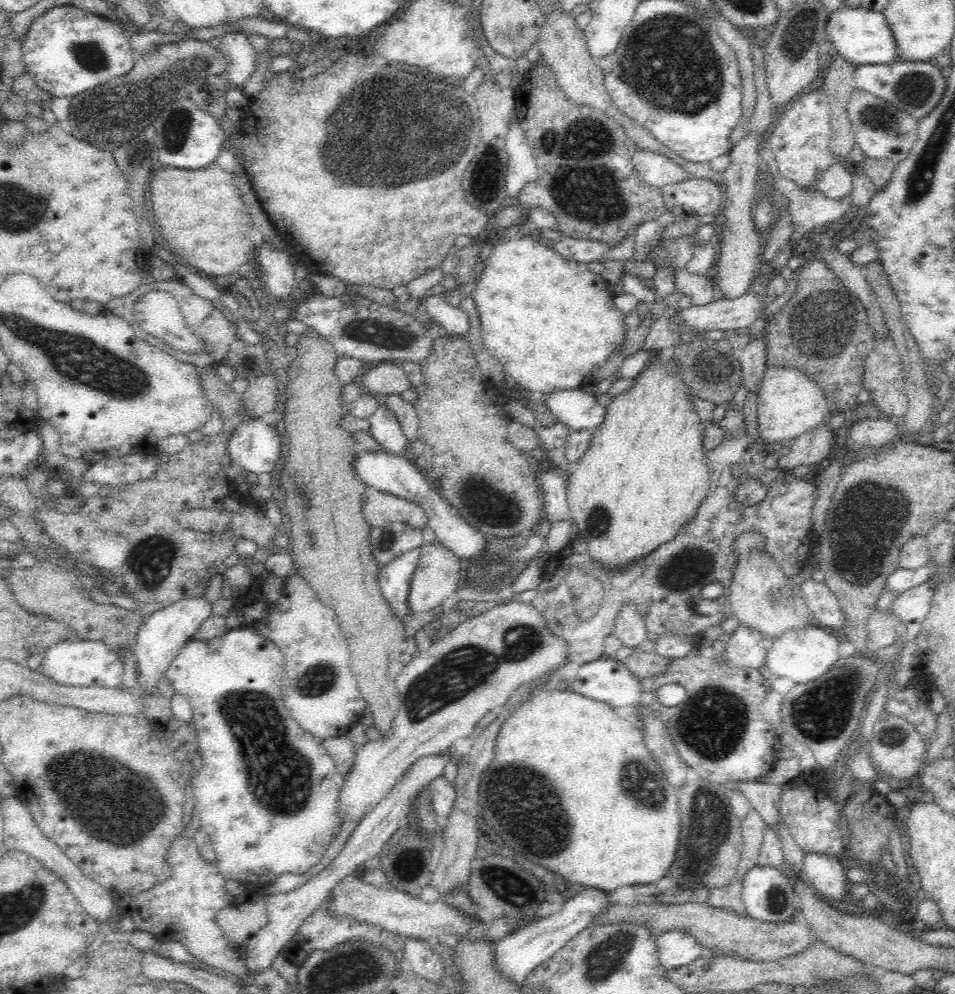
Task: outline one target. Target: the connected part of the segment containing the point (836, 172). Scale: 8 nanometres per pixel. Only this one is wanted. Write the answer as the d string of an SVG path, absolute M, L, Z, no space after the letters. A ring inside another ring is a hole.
M838 162L826 169L814 184L814 187L832 200L840 200L852 194L853 171Z

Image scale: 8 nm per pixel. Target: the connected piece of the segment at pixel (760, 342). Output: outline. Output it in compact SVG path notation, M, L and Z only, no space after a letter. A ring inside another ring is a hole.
M764 334L750 341L746 347L738 351L737 359L743 370L743 383L748 394L757 394L760 382L767 366L767 339Z

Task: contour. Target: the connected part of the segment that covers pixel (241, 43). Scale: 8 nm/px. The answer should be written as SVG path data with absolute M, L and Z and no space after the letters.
M242 32L222 36L220 50L226 57L226 80L232 87L242 90L256 70L257 52Z

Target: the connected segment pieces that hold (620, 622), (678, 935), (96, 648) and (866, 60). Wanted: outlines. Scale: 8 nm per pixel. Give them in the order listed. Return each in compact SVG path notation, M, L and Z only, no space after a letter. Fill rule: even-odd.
M633 602L620 606L614 620L613 635L622 641L623 646L634 648L647 640L647 628Z
M678 929L657 935L657 951L665 970L686 966L707 953L692 934Z
M64 641L49 646L42 652L42 660L36 671L50 677L54 683L68 686L118 687L123 678L123 661L116 651L110 650L104 641Z
M840 7L829 12L825 26L826 40L829 41L837 56L846 58L854 65L892 64L902 61L893 30L887 24L883 11L875 11L864 7Z

